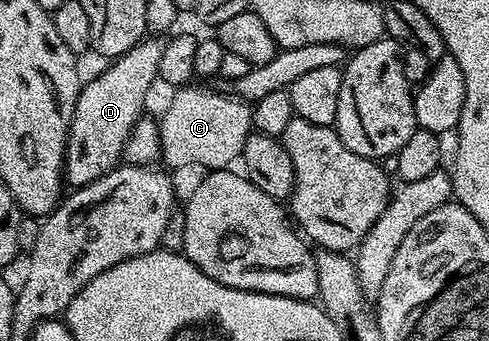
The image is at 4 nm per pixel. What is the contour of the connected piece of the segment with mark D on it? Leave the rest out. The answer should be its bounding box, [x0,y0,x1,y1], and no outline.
[63,38,163,189]

